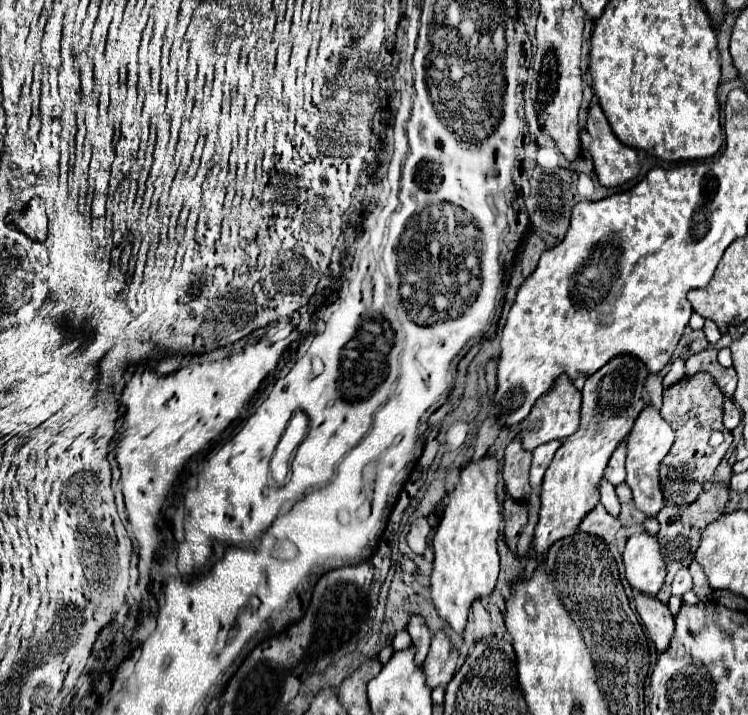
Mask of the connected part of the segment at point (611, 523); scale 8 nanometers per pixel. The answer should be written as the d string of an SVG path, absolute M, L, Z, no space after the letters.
M598 504L594 510L590 510L590 512L582 518L578 530L580 530L580 532L586 532L586 534L600 536L600 538L604 538L606 542L610 542L610 540L616 536L616 532L618 532L620 526L622 526L620 520L614 518L614 516L610 516L610 514L602 508L602 504Z

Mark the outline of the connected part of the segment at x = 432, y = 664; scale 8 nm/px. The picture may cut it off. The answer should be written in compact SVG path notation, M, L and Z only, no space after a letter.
M436 632L432 638L430 652L422 664L428 686L446 686L454 672L456 672L456 662L458 662L458 650L450 644L450 638L446 632Z

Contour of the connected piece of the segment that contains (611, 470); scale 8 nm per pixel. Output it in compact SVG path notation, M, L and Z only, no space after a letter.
M624 442L614 450L614 454L610 456L610 462L604 470L604 478L612 484L612 486L618 486L624 482L626 478L626 472L624 472L624 458L626 458L626 446Z

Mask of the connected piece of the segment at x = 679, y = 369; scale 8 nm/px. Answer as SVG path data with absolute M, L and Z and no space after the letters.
M674 358L672 364L670 364L670 368L668 368L668 372L666 372L666 376L664 376L664 388L668 388L670 384L678 382L684 376L684 372L686 372L684 360L682 358Z

